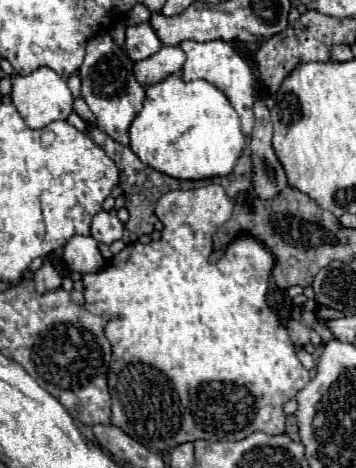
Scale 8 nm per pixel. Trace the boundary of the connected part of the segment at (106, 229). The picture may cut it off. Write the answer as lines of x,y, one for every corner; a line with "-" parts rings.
100,211
100,213
96,213
92,217
92,231
90,231
90,235
98,243
110,245
116,239
122,239
122,231
124,231
124,225
118,221
118,217
114,213

